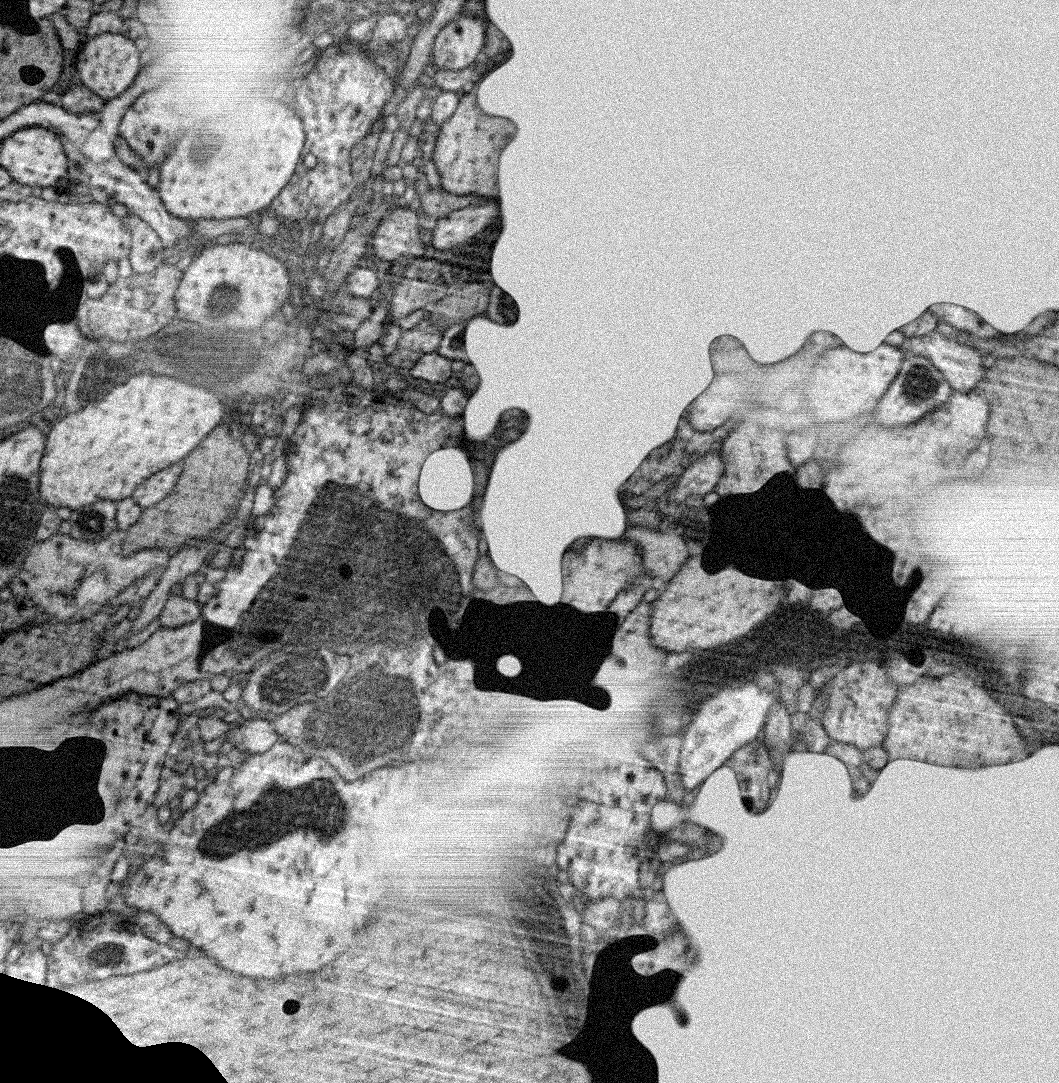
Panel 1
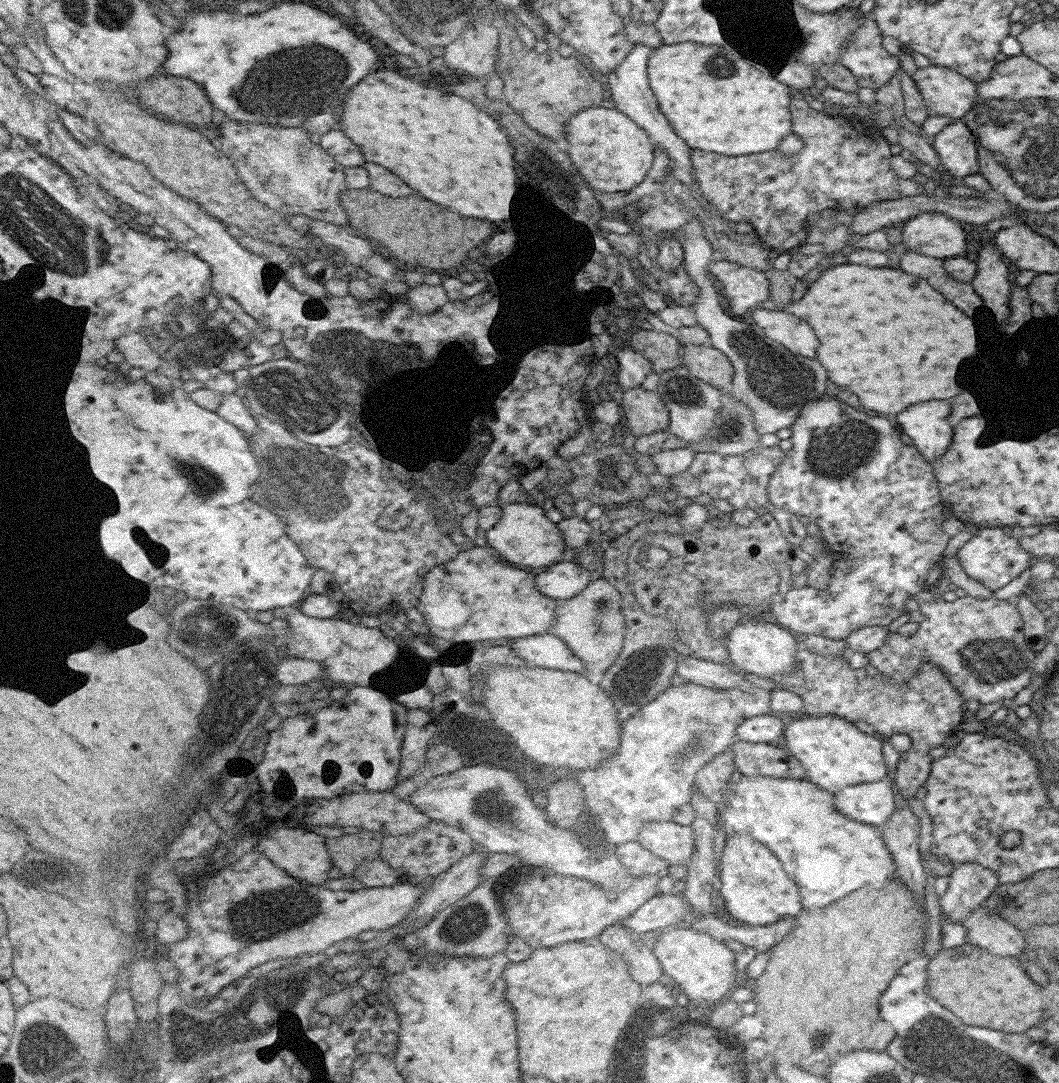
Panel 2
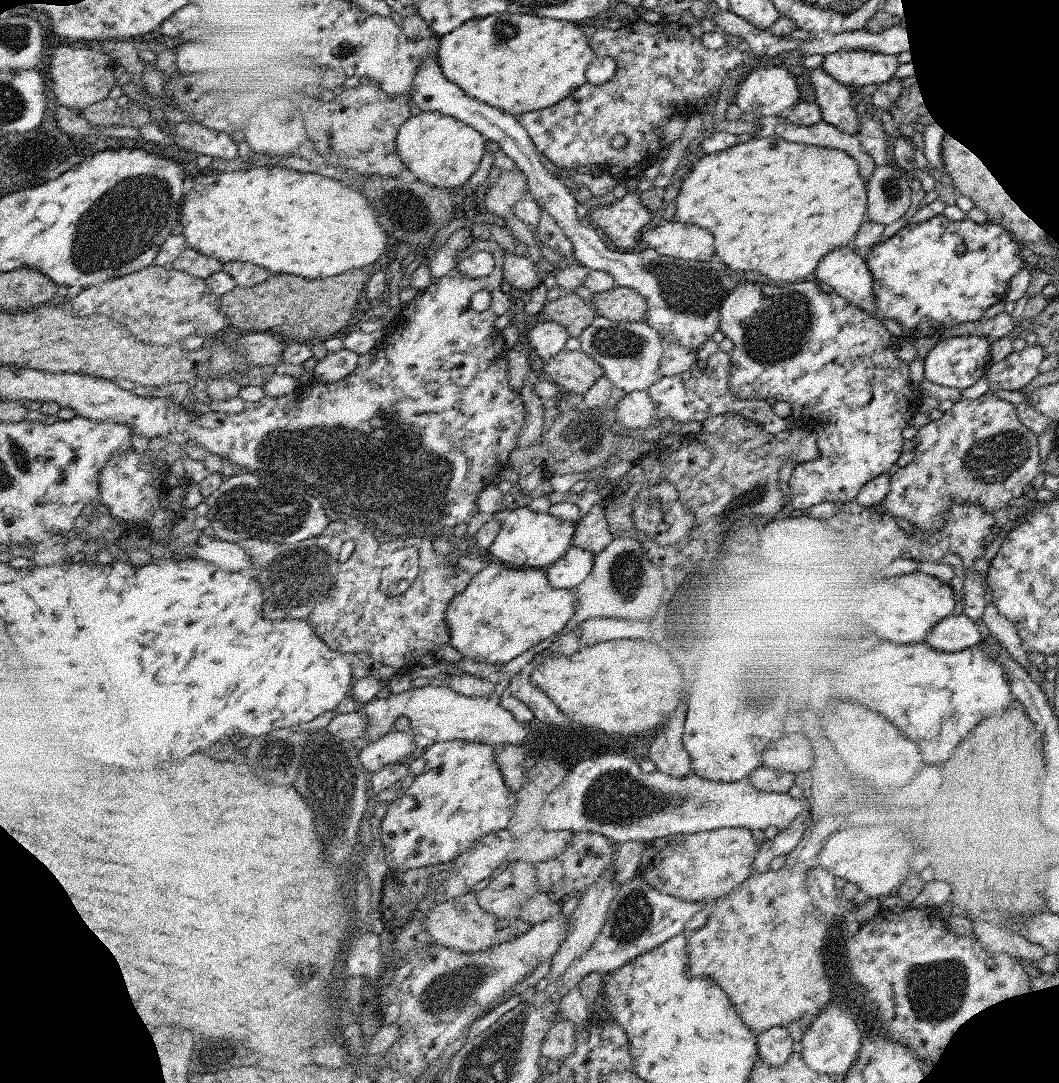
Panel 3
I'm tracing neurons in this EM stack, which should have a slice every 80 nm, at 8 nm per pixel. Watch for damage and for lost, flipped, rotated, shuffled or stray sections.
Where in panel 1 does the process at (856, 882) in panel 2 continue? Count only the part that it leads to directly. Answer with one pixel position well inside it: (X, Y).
(871, 486)

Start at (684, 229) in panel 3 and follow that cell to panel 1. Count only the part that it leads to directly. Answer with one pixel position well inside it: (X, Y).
(462, 227)

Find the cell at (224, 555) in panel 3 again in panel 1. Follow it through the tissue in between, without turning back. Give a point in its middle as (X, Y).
(257, 736)

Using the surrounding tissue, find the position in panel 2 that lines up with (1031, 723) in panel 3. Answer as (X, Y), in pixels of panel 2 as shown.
(908, 918)

